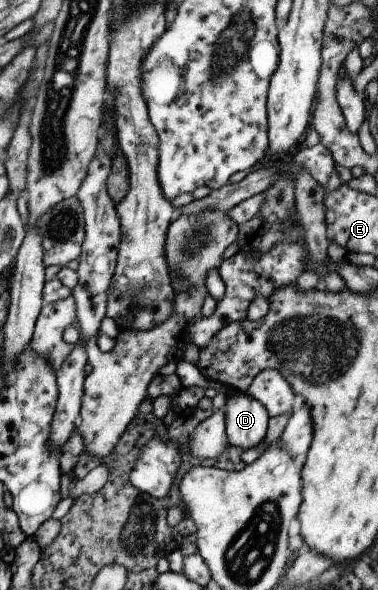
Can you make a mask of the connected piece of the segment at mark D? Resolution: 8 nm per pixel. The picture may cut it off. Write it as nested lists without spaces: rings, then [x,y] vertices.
[[[222,387],[218,391],[226,398],[222,409],[228,443],[242,450],[262,444],[269,419],[264,406],[247,393],[232,391],[227,394]]]

